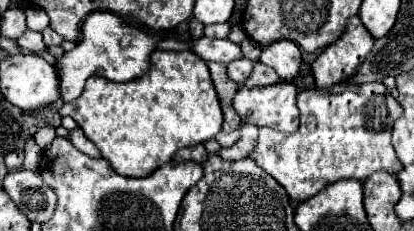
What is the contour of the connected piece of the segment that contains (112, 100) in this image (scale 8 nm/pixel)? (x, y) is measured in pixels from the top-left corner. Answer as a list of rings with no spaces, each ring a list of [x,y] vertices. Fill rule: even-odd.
[[[153,51],[149,71],[129,83],[113,83],[105,77],[89,77],[81,97],[65,103],[59,114],[69,115],[93,141],[119,175],[147,177],[171,161],[183,147],[195,147],[215,137],[223,125],[207,63],[193,51]]]

